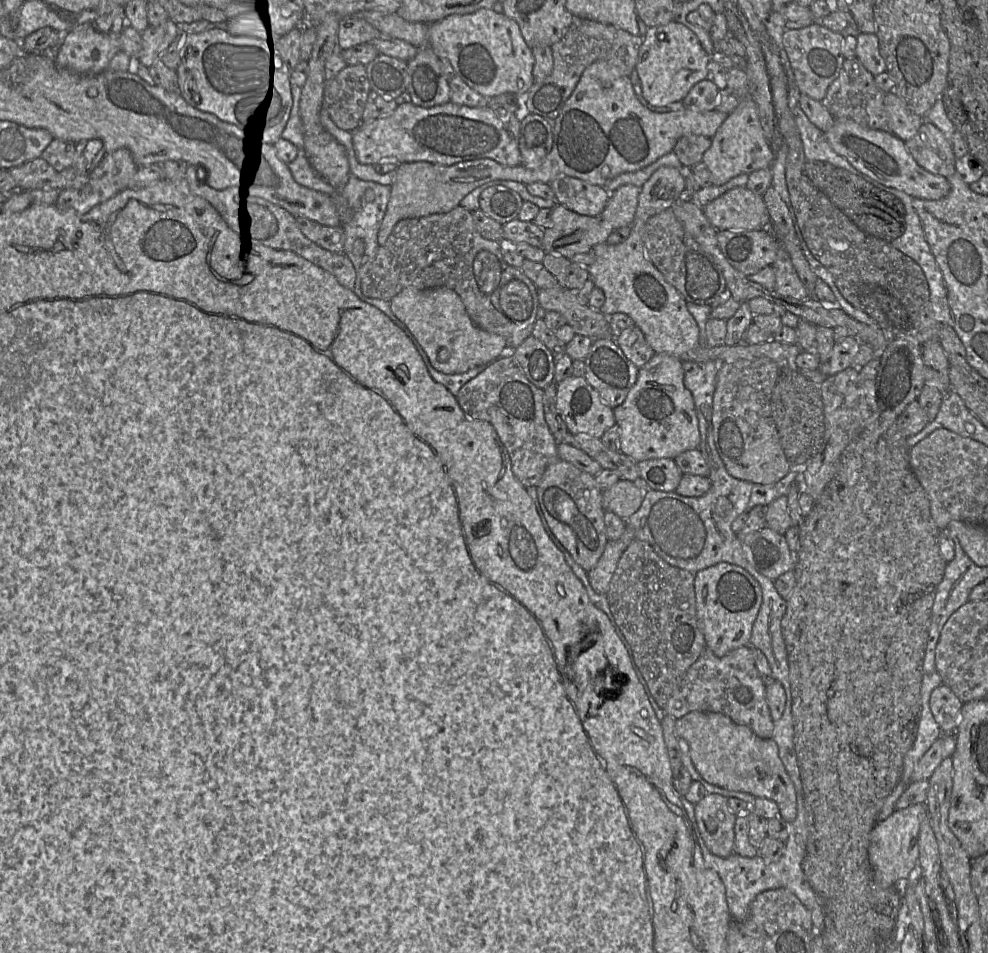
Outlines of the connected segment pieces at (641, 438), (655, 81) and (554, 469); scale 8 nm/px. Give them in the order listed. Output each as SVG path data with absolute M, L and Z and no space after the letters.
M665 353L655 354L639 368L637 381L625 401L613 409L620 429L621 452L636 462L668 458L698 449L699 422L691 392L684 386L682 361Z
M672 20L666 25L650 27L643 37L635 66L643 97L653 106L681 102L696 83L707 78L710 60L698 37L685 25Z
M558 459L550 464L535 486L544 518L556 539L586 572L599 561L608 542L602 507L603 491L595 477L571 463Z

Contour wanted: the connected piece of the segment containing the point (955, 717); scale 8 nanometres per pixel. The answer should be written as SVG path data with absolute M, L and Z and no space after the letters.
M946 685L935 688L929 699L930 710L944 734L954 734L957 729L963 702Z

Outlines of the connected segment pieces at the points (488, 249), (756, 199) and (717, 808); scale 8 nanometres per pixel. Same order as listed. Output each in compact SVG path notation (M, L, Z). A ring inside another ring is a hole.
M461 205L447 213L431 214L400 220L363 276L363 293L371 298L390 301L404 288L433 289L439 287L455 291L461 298L468 315L479 328L505 338L511 348L518 347L532 335L534 324L546 312L539 304L539 289L522 272L521 268L507 264L503 258L505 243L482 237L477 230L472 212Z
M746 187L733 188L703 207L711 225L718 231L761 230L770 226L763 196Z
M707 793L695 804L695 819L698 832L707 848L716 856L728 857L733 852L736 815L728 807L728 800L718 793Z

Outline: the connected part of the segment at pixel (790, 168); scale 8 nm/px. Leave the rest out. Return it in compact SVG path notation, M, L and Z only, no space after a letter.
M791 110L778 115L778 130L788 147L785 177L799 229L812 255L834 276L834 282L842 296L855 308L865 312L891 338L913 340L923 345L938 340L940 324L932 318L929 287L921 267L909 256L891 245L863 232L831 200L818 190L804 174L804 155L800 132Z

